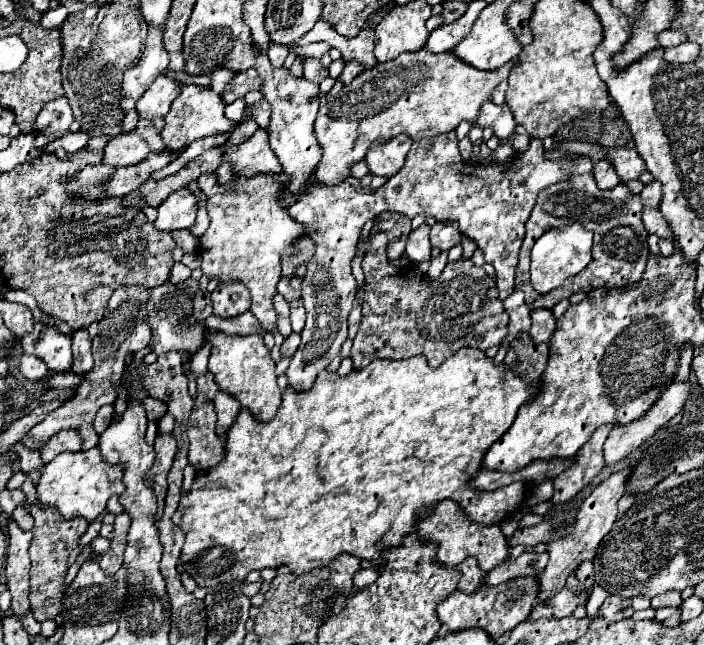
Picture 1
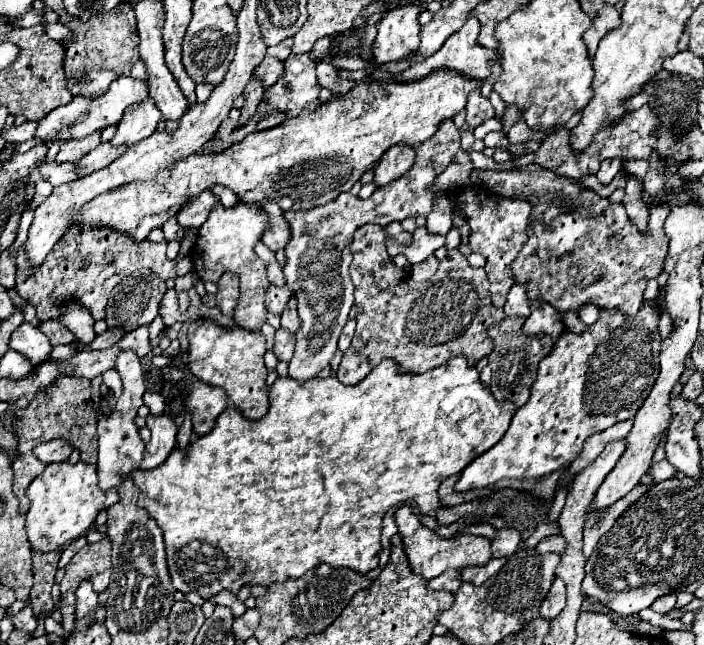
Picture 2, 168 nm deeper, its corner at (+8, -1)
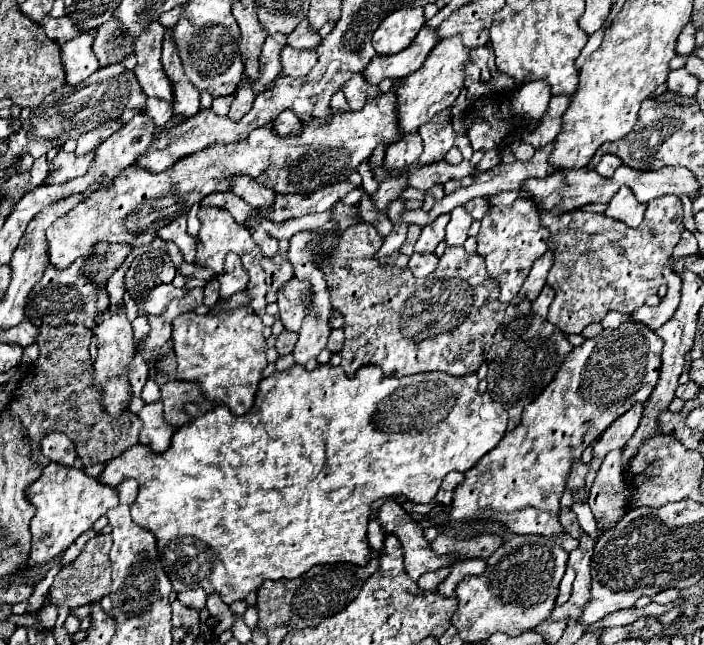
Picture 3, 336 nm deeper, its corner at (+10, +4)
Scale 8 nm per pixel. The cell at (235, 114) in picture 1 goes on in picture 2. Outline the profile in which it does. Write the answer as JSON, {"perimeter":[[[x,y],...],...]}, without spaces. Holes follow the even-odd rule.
{"perimeter":[[[232,108],[230,114],[228,114],[228,118],[220,124],[220,128],[218,128],[218,132],[216,132],[214,138],[218,138],[218,140],[226,140],[226,138],[232,134],[232,130],[236,128],[238,118],[240,118],[240,110],[238,110],[238,108]]]}

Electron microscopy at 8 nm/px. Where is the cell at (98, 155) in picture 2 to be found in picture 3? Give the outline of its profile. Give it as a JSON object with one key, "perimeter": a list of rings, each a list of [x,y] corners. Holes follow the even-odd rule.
{"perimeter":[[[58,151],[50,163],[50,171],[48,171],[48,177],[44,183],[54,185],[54,183],[66,183],[76,177],[82,177],[88,173],[92,161],[94,161],[94,153],[86,153],[86,155],[78,157],[74,153]]]}

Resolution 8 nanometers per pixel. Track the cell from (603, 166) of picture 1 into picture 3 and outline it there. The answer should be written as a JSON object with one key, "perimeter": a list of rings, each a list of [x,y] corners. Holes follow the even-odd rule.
{"perimeter":[[[604,155],[604,157],[600,159],[596,171],[598,171],[602,177],[610,179],[610,177],[614,175],[614,169],[620,167],[620,165],[622,165],[622,159],[620,159],[620,157],[616,157],[616,155]]]}

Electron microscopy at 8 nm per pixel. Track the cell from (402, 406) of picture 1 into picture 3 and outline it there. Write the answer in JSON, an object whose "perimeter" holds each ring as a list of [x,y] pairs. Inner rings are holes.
{"perimeter":[[[294,365],[288,371],[274,371],[270,377],[262,379],[256,403],[246,415],[234,415],[228,407],[218,405],[206,413],[194,413],[194,425],[184,425],[176,429],[172,437],[172,445],[164,453],[152,453],[144,445],[134,445],[126,449],[120,457],[112,459],[106,469],[100,475],[102,483],[110,483],[114,487],[124,477],[136,479],[140,485],[138,497],[134,501],[132,519],[150,529],[156,535],[158,555],[162,561],[162,567],[166,575],[172,581],[172,587],[176,593],[188,591],[192,587],[202,587],[206,593],[218,591],[222,595],[224,603],[232,603],[238,599],[246,599],[246,595],[260,587],[266,579],[296,579],[302,573],[306,573],[314,565],[326,565],[326,563],[354,563],[354,565],[366,565],[370,561],[370,545],[366,537],[366,527],[370,521],[370,507],[380,497],[396,497],[404,495],[406,499],[414,503],[432,503],[442,479],[450,471],[466,471],[472,465],[478,463],[482,455],[492,451],[498,441],[502,439],[508,423],[508,413],[504,405],[498,405],[490,399],[488,393],[480,393],[476,389],[476,373],[468,373],[462,377],[452,377],[446,373],[424,373],[424,375],[408,375],[408,377],[386,377],[378,365],[364,365],[358,369],[354,377],[348,377],[342,367],[332,365],[318,365],[314,371],[306,371],[300,365]],[[188,535],[198,539],[198,545],[188,545]]]}

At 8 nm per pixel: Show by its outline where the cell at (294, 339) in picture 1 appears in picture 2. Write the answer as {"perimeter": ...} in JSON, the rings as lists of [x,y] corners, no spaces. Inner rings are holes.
{"perimeter":[[[276,330],[276,338],[274,338],[274,354],[278,356],[278,360],[288,362],[294,354],[294,334],[290,330]]]}

